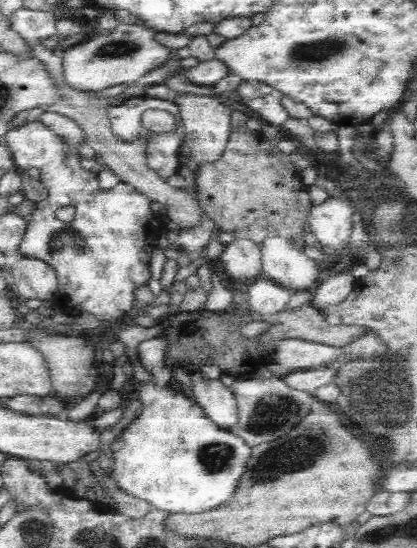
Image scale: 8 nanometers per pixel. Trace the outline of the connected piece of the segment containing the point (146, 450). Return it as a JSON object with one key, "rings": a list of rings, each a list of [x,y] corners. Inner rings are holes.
{"rings":[[[158,337],[146,340],[136,348],[136,356],[140,358],[147,372],[153,376],[153,380],[144,382],[135,396],[143,403],[141,414],[109,445],[112,450],[112,470],[108,477],[118,491],[145,500],[150,506],[166,514],[196,514],[212,510],[218,504],[224,504],[234,494],[236,482],[242,477],[245,464],[250,458],[251,448],[238,435],[216,428],[216,425],[204,417],[204,411],[193,399],[188,399],[179,389],[167,387],[166,384],[173,380],[172,370],[162,365],[166,350],[164,340]]]}

